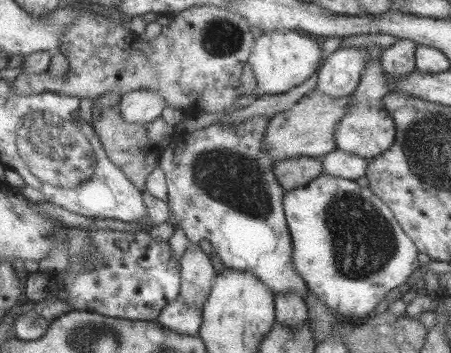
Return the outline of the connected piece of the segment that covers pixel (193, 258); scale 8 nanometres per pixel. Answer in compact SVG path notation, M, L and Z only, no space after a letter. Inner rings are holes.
M189 242L179 260L181 288L179 296L187 305L204 306L210 296L217 272L210 257L200 249L200 245Z

